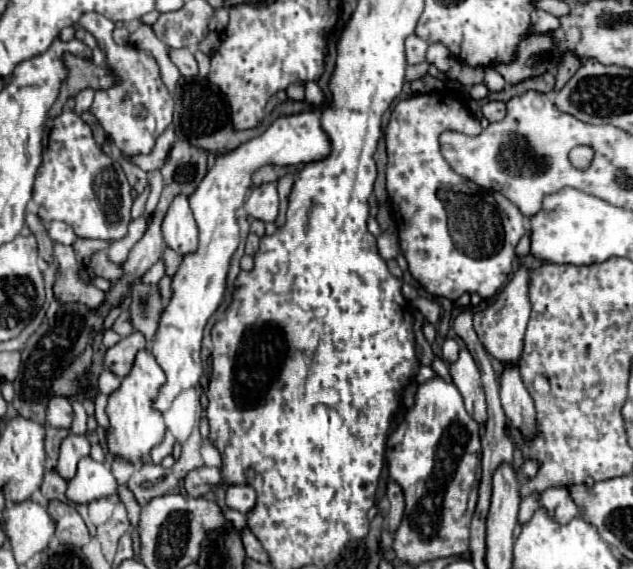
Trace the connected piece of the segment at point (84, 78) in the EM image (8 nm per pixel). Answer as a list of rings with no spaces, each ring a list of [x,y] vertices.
[[[67,52],[67,54],[63,54],[63,64],[67,66],[69,74],[61,84],[61,90],[59,90],[55,104],[47,112],[49,118],[55,118],[61,112],[67,98],[75,96],[79,90],[89,88],[89,86],[93,86],[97,90],[97,88],[107,88],[113,84],[111,72],[107,72],[107,68],[95,66],[91,60],[81,60],[81,58]]]

